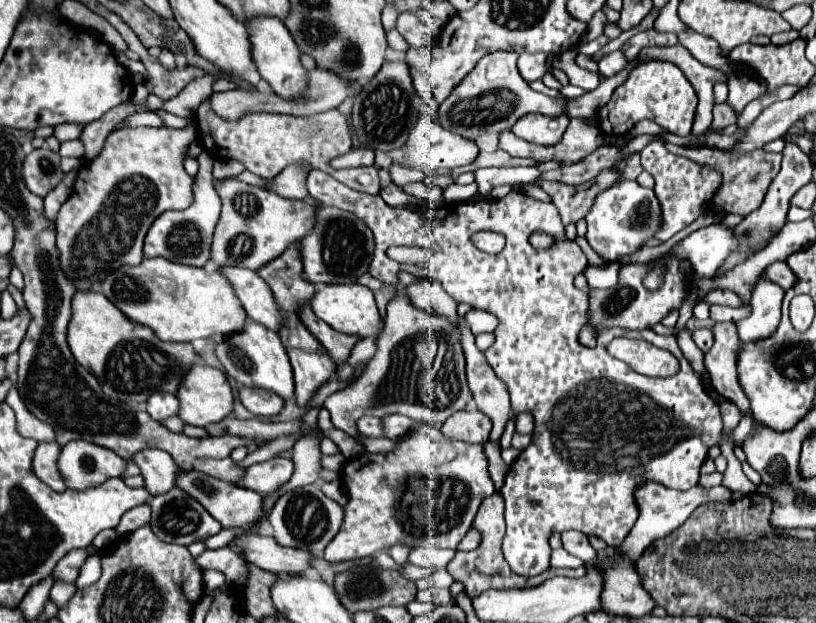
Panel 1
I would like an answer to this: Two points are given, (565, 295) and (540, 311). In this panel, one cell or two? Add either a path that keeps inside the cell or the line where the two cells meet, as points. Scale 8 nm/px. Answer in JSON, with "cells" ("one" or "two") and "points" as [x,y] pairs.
{"cells":"one","points":[[555,307]]}

